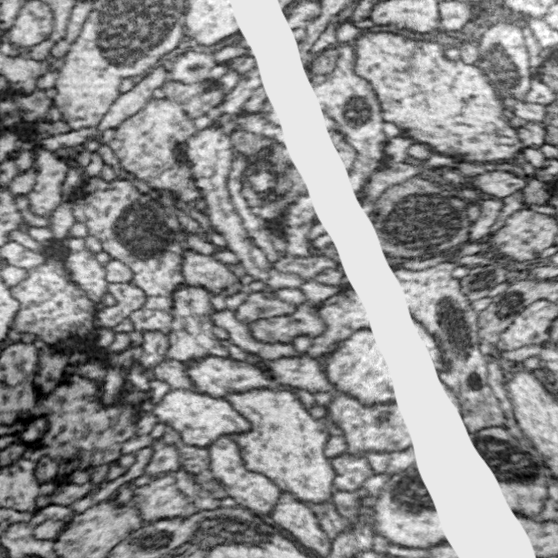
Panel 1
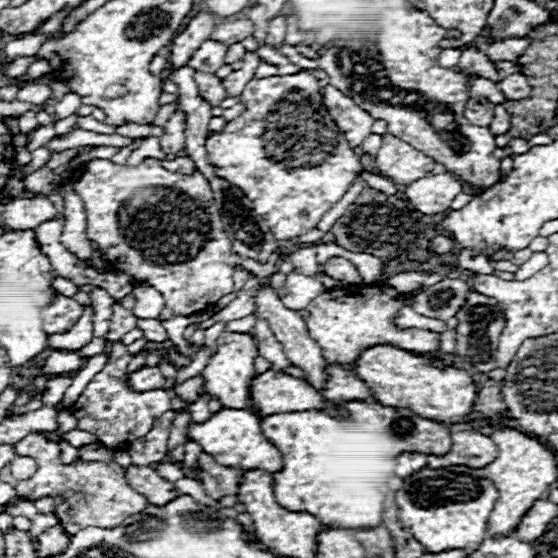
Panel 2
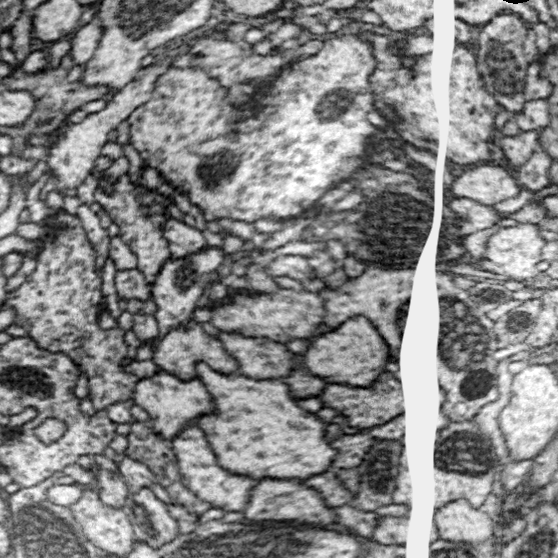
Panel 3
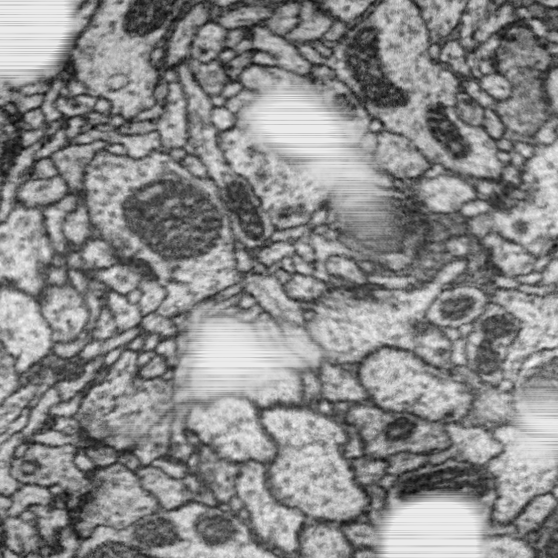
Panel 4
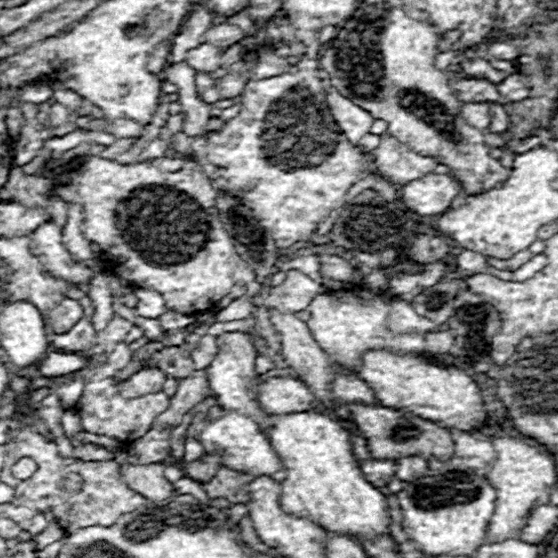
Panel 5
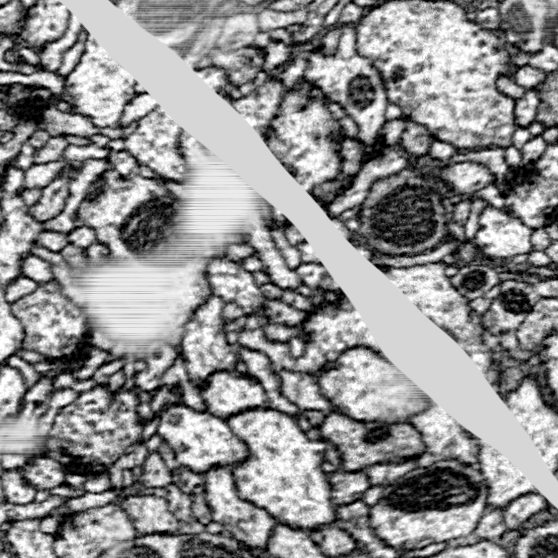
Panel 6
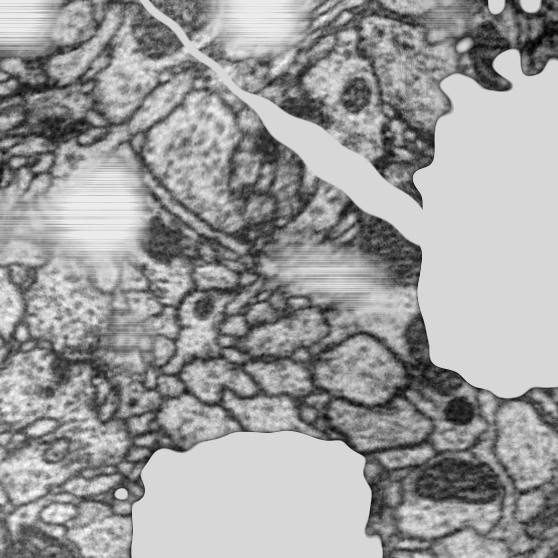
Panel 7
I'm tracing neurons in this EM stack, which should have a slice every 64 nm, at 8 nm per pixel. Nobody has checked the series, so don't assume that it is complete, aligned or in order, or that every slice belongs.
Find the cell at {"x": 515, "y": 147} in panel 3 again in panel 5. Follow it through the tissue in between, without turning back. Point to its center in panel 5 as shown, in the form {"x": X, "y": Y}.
{"x": 499, "y": 118}

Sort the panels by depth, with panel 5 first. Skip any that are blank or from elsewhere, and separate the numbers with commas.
5, 2, 4, 6, 1, 7, 3

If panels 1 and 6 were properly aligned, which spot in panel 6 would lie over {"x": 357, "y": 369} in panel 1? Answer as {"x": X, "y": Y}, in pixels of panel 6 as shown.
{"x": 347, "y": 384}

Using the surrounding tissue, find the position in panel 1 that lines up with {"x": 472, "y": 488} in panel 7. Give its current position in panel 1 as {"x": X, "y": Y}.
{"x": 514, "y": 464}

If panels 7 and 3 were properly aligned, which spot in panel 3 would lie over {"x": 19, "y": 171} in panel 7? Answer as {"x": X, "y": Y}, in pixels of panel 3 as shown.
{"x": 21, "y": 163}

